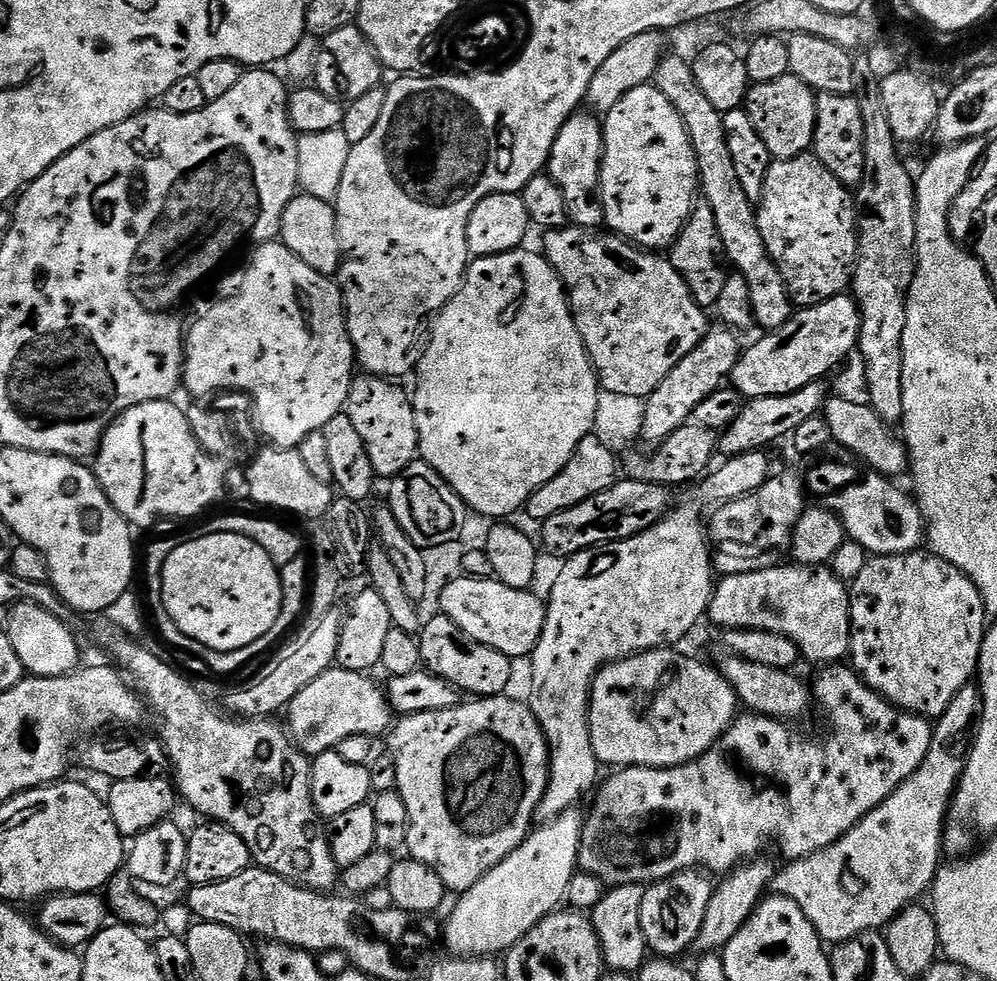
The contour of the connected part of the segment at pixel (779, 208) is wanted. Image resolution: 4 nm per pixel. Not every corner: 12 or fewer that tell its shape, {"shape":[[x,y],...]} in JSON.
{"shape":[[815,154],[773,160],[762,242],[797,305],[851,285],[858,204]]}

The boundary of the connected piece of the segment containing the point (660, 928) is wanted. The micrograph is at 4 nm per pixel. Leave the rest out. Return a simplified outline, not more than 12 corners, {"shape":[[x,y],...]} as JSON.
{"shape":[[685,870],[645,887],[649,953],[695,945],[714,887]]}

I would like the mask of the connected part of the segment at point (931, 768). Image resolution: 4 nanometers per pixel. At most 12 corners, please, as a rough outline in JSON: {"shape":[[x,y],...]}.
{"shape":[[970,682],[930,750],[838,842],[777,871],[835,946],[931,889],[981,707]]}

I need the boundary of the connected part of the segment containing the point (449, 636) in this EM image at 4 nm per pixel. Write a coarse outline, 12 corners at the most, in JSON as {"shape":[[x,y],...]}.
{"shape":[[449,616],[423,621],[420,663],[472,698],[503,696],[513,657]]}

